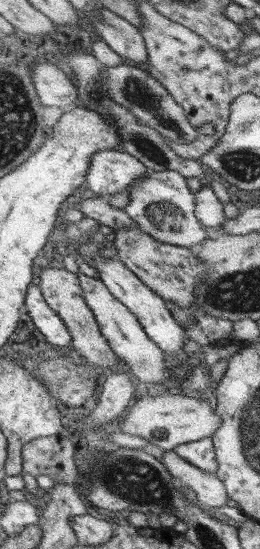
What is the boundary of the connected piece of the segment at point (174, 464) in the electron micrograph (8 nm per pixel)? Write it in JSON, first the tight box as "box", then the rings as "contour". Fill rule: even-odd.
{"box":[161,450,230,507],"contour":[[[175,450],[164,452],[161,459],[182,486],[188,486],[196,492],[196,497],[203,504],[219,507],[229,502],[230,495],[225,483],[216,474],[191,464]]]}

